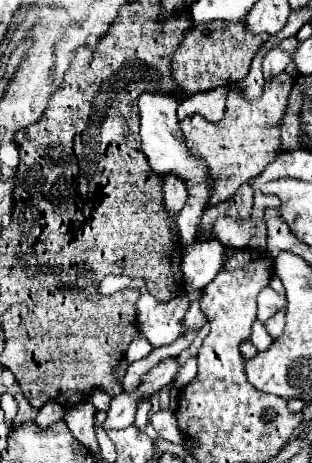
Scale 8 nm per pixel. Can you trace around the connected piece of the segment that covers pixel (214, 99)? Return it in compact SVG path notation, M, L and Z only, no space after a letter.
M219 87L219 89L207 91L207 93L191 95L179 103L177 115L179 115L179 119L183 119L187 115L199 113L205 119L209 119L211 123L217 123L225 111L225 97L227 97L227 87Z

